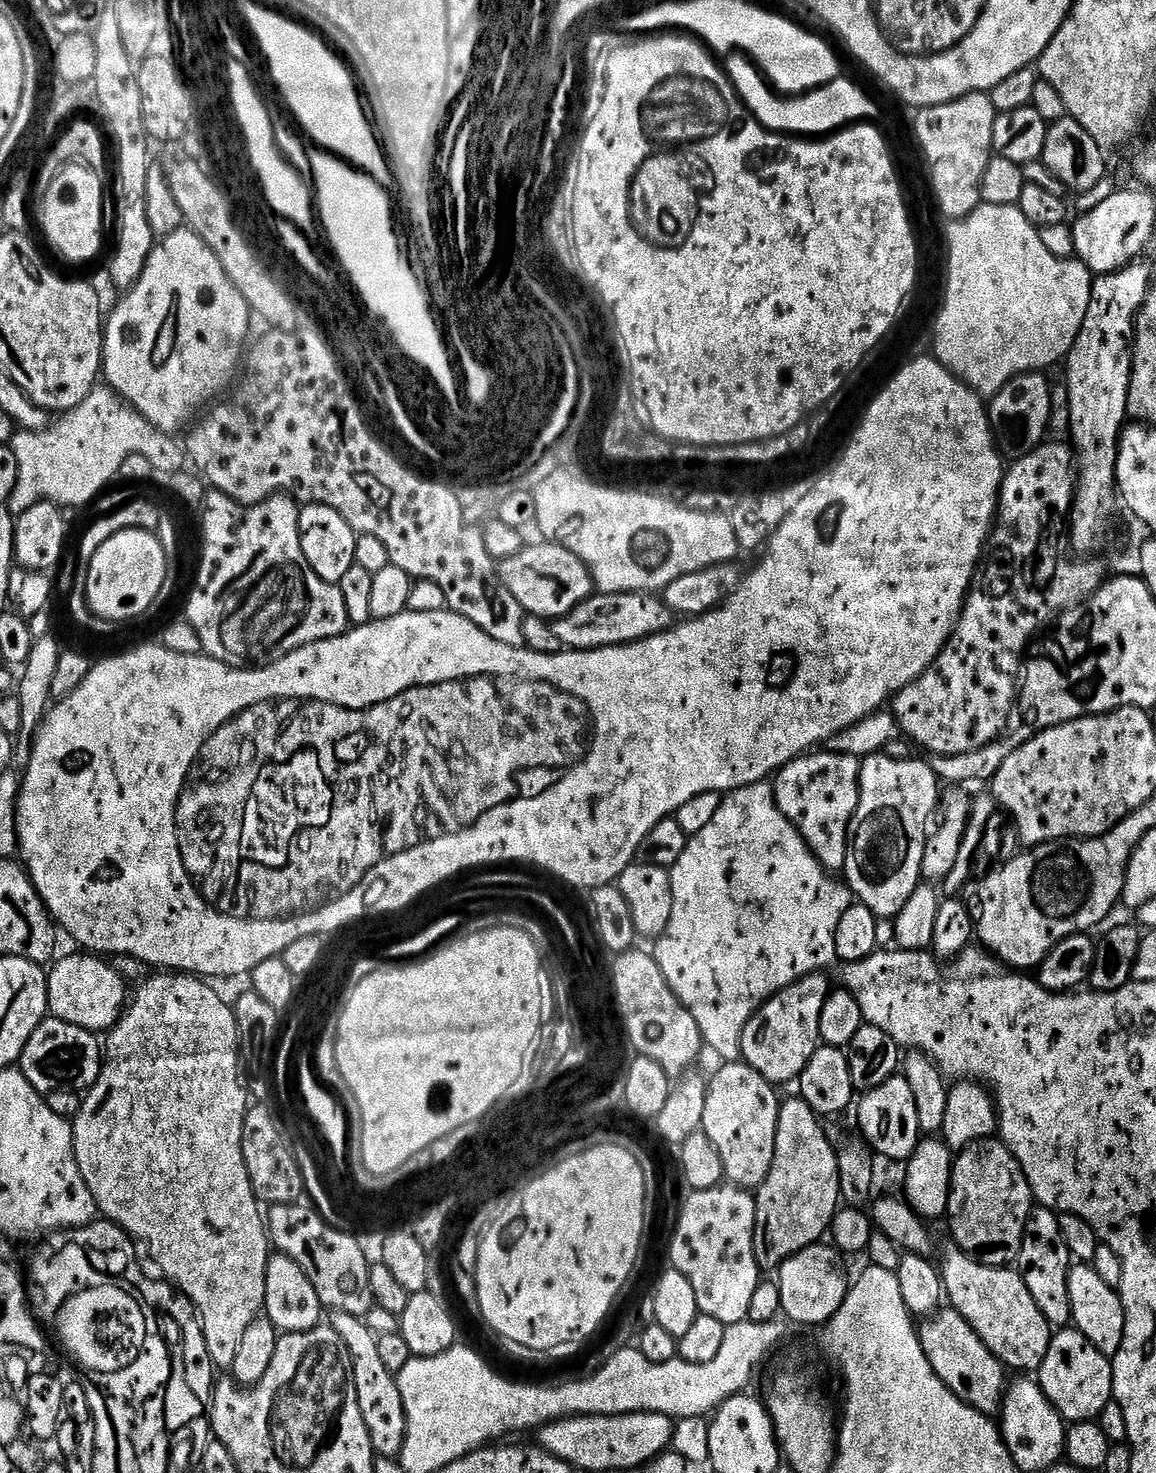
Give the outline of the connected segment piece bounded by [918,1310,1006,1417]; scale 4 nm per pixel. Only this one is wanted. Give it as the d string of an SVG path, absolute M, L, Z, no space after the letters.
M941 1311L931 1318L925 1319L918 1328L922 1350L926 1350L926 1358L930 1358L930 1366L934 1366L934 1374L942 1378L942 1382L962 1402L966 1402L983 1416L995 1417L1004 1403L1006 1379L1005 1365L978 1338L957 1312Z

